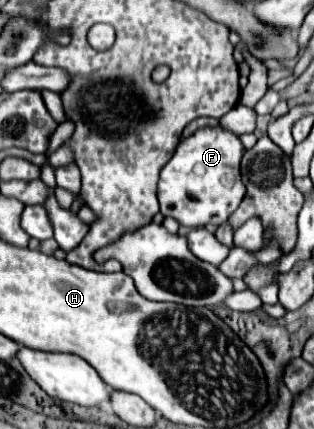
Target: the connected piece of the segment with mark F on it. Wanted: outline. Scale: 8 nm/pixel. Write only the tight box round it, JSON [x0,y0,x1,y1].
[158,128,244,228]

